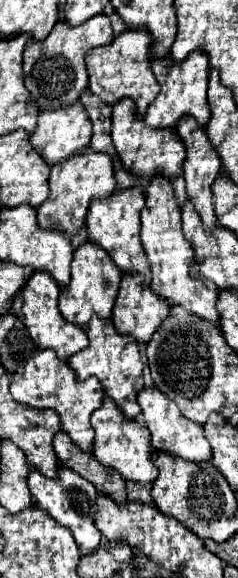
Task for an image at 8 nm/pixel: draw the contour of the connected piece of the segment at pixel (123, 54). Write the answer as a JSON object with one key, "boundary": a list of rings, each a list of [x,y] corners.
{"boundary":[[[124,30],[114,38],[112,44],[90,50],[86,58],[86,68],[90,76],[88,88],[110,106],[114,106],[120,98],[130,96],[138,104],[138,114],[144,116],[146,108],[158,96],[160,90],[148,62],[148,42],[152,42],[152,38],[148,38],[144,30]]]}

